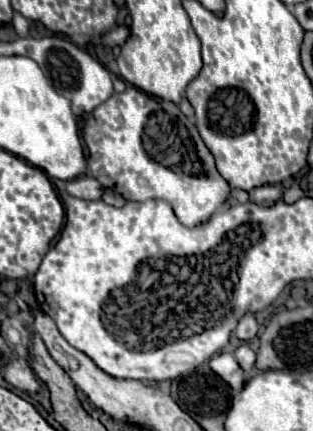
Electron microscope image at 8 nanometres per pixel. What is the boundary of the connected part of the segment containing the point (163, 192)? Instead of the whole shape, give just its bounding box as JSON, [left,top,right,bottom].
[84,85,230,227]

